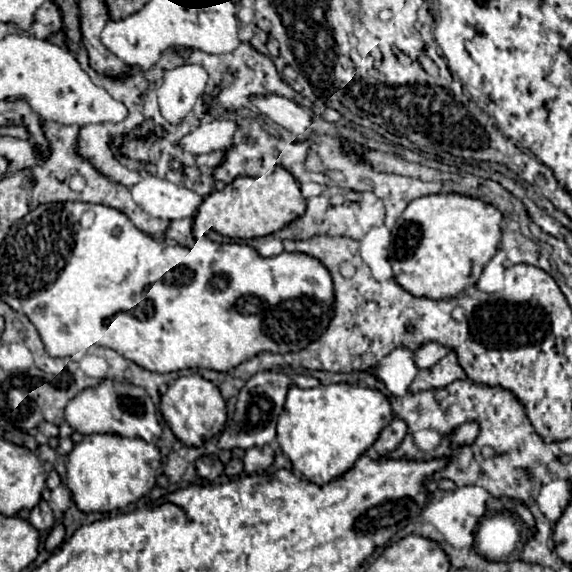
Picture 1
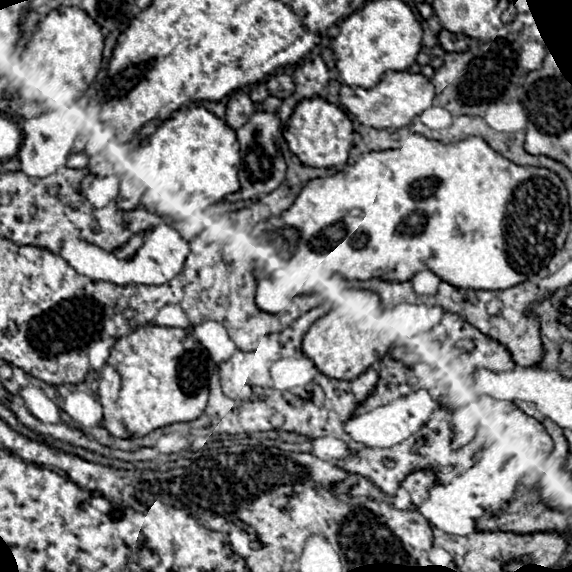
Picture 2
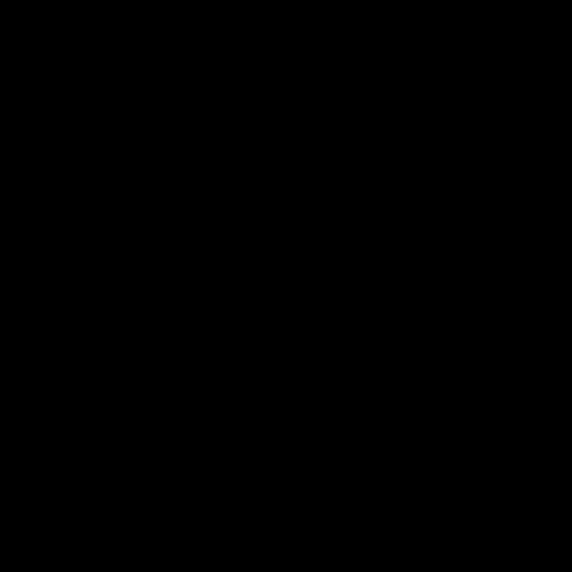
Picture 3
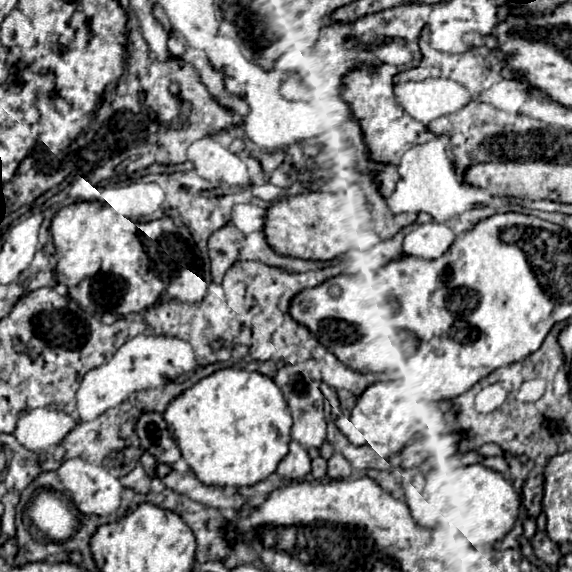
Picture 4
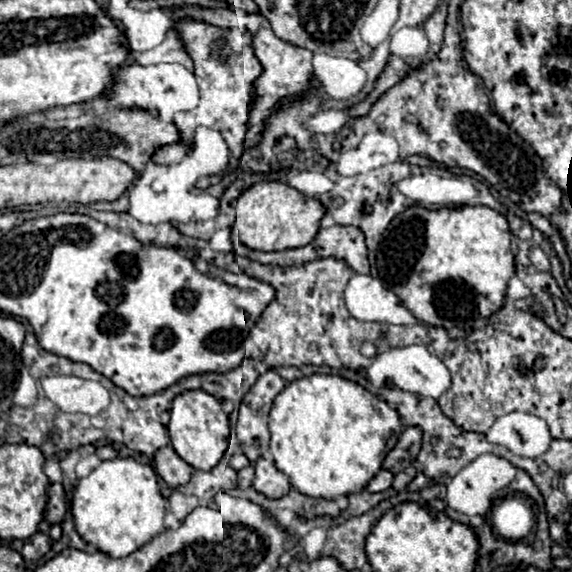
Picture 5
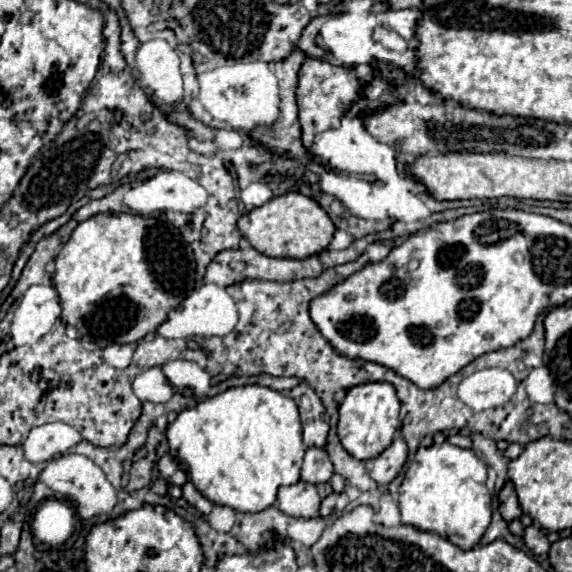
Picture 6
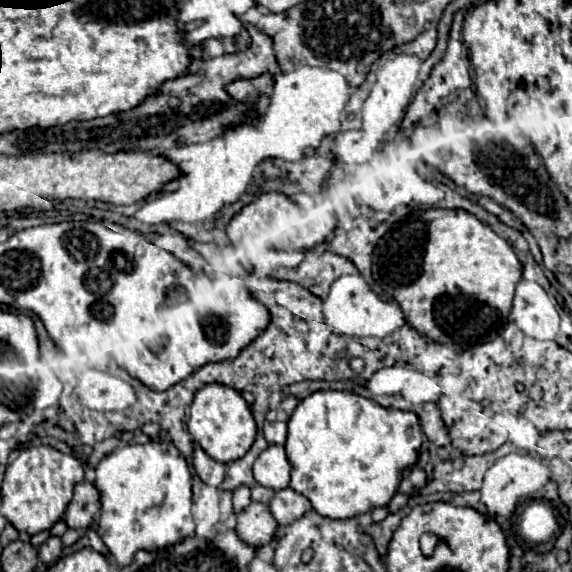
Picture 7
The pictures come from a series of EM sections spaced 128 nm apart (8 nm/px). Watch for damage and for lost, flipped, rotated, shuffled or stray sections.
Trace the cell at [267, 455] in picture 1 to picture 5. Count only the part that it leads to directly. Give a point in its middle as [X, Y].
[269, 481]

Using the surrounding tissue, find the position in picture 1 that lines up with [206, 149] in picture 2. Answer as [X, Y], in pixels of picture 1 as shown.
[308, 434]

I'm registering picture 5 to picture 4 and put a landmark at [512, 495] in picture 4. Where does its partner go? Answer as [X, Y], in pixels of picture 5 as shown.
[70, 490]

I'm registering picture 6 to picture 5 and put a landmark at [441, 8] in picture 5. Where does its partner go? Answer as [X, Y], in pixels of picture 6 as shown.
[131, 18]

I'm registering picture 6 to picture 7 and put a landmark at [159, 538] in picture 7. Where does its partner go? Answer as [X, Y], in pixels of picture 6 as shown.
[427, 535]

